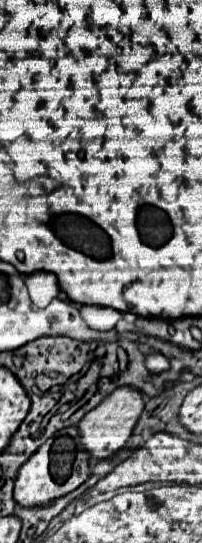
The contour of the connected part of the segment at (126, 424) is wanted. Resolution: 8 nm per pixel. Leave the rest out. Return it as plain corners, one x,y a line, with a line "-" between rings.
117,388
115,392
111,392
99,406
95,406
89,414
83,416
83,420
79,422
79,436
81,436
81,448
89,454
91,460
107,460
111,458
115,452
119,452
127,438
131,436
139,414
143,412
145,406
145,396
133,388

